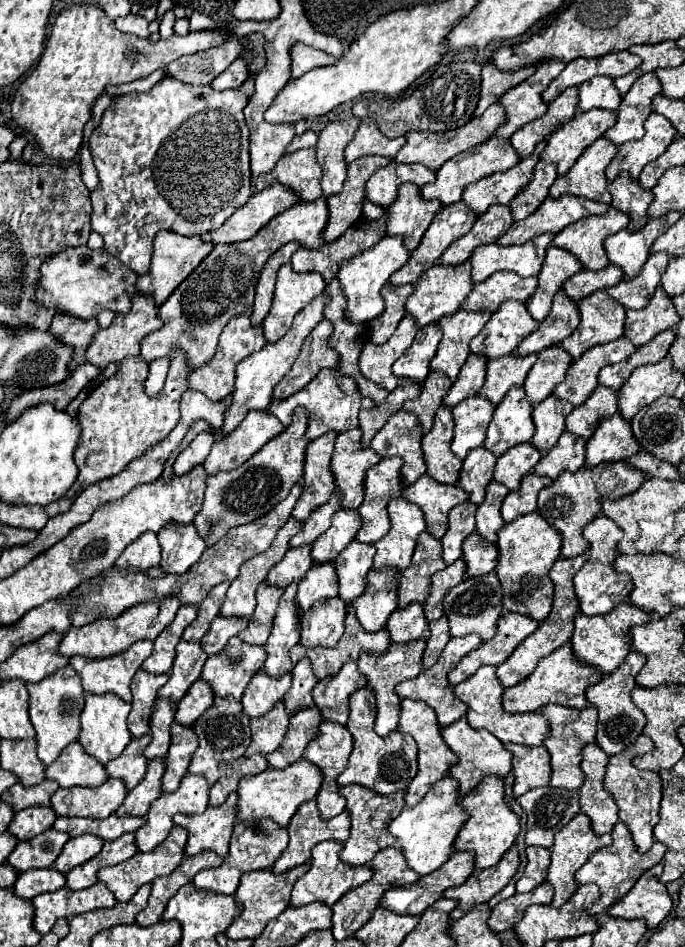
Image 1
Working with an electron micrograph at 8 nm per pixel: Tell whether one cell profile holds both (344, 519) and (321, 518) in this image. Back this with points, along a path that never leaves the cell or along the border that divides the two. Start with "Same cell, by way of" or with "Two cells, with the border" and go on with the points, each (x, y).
Two cells, with the border (310, 545), (331, 527), (333, 516), (340, 509)

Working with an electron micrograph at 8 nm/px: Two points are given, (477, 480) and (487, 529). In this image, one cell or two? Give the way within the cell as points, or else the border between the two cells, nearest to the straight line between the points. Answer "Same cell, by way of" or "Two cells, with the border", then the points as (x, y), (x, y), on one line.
Two cells, with the border (478, 507), (483, 503), (483, 500), (485, 499), (487, 486), (493, 481)

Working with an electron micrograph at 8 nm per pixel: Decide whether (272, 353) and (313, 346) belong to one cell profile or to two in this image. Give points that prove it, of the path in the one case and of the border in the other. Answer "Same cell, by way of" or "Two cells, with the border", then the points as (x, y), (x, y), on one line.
Two cells, with the border (272, 400), (273, 388), (291, 370), (291, 366), (299, 357), (304, 339), (324, 319)

